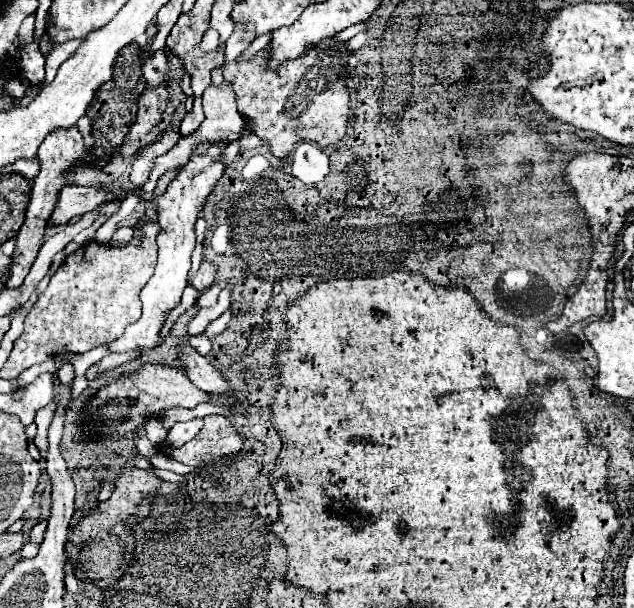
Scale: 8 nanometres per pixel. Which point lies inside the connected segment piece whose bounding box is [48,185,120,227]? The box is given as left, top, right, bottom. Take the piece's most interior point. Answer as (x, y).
(72, 200)

